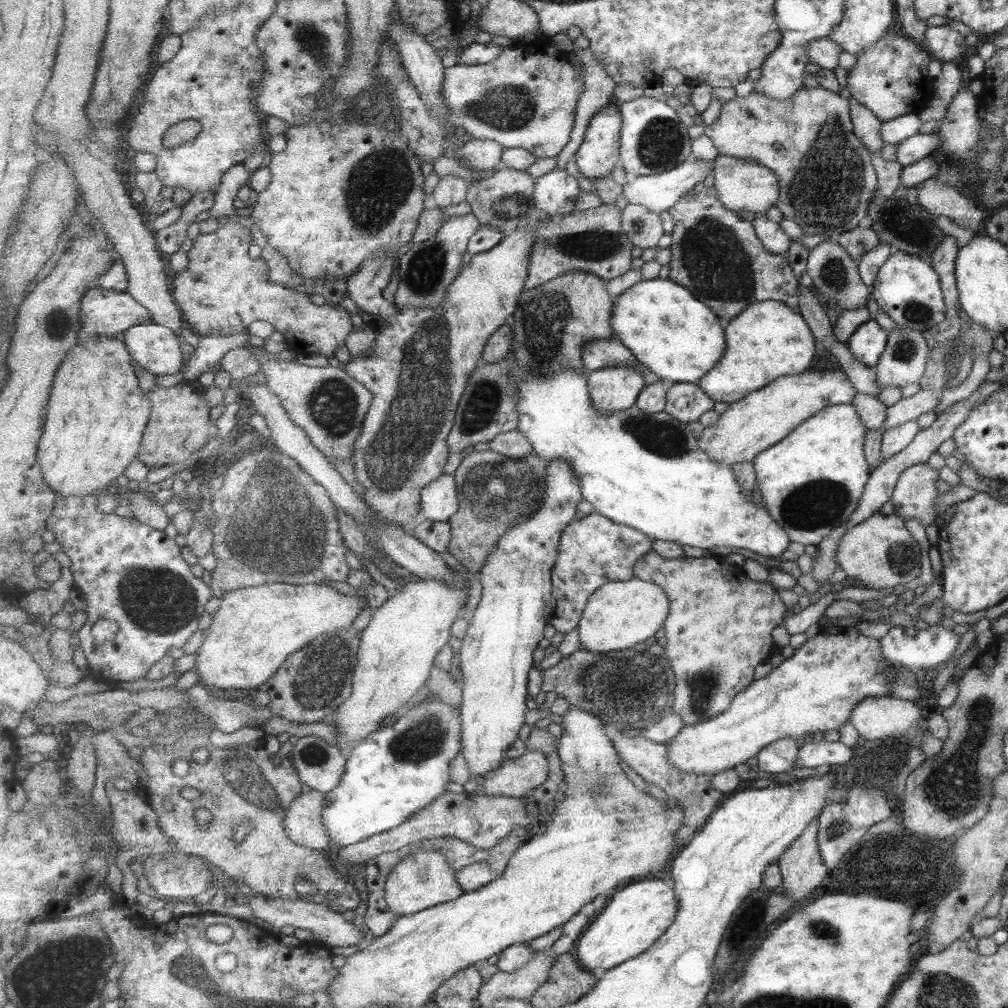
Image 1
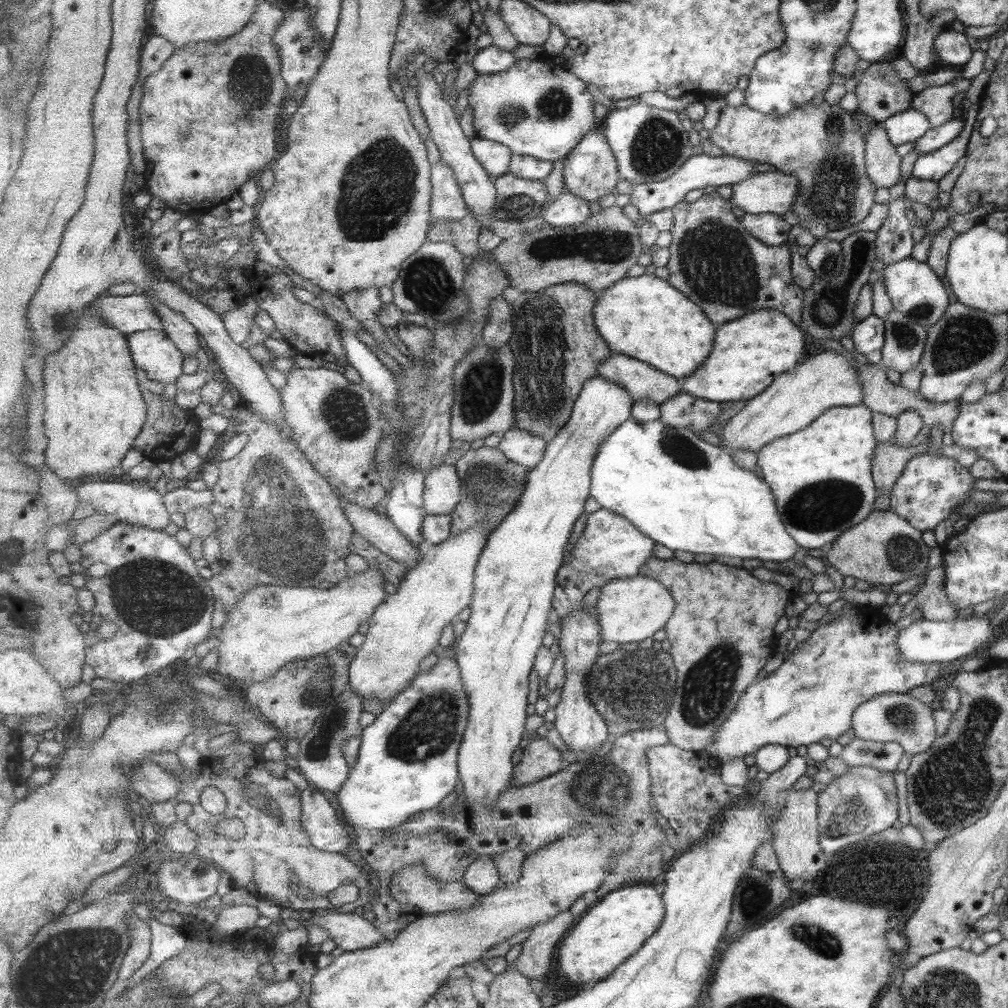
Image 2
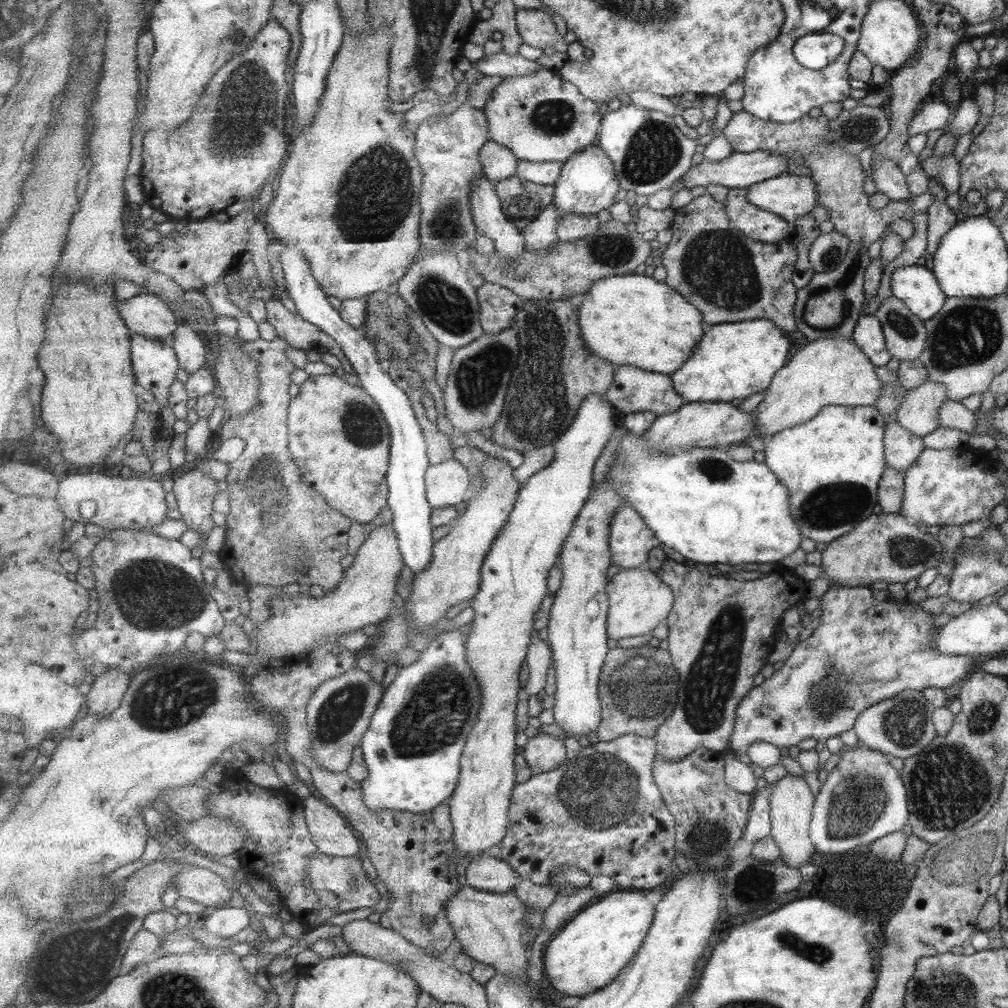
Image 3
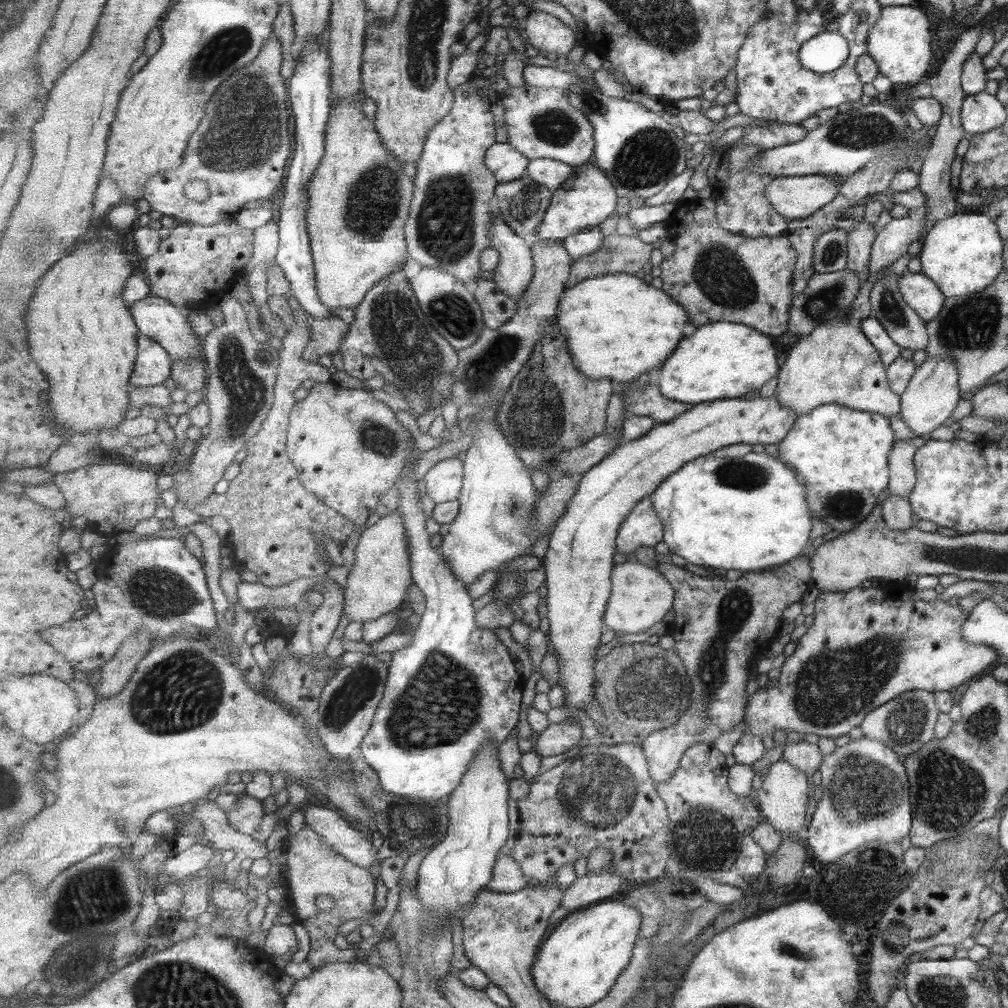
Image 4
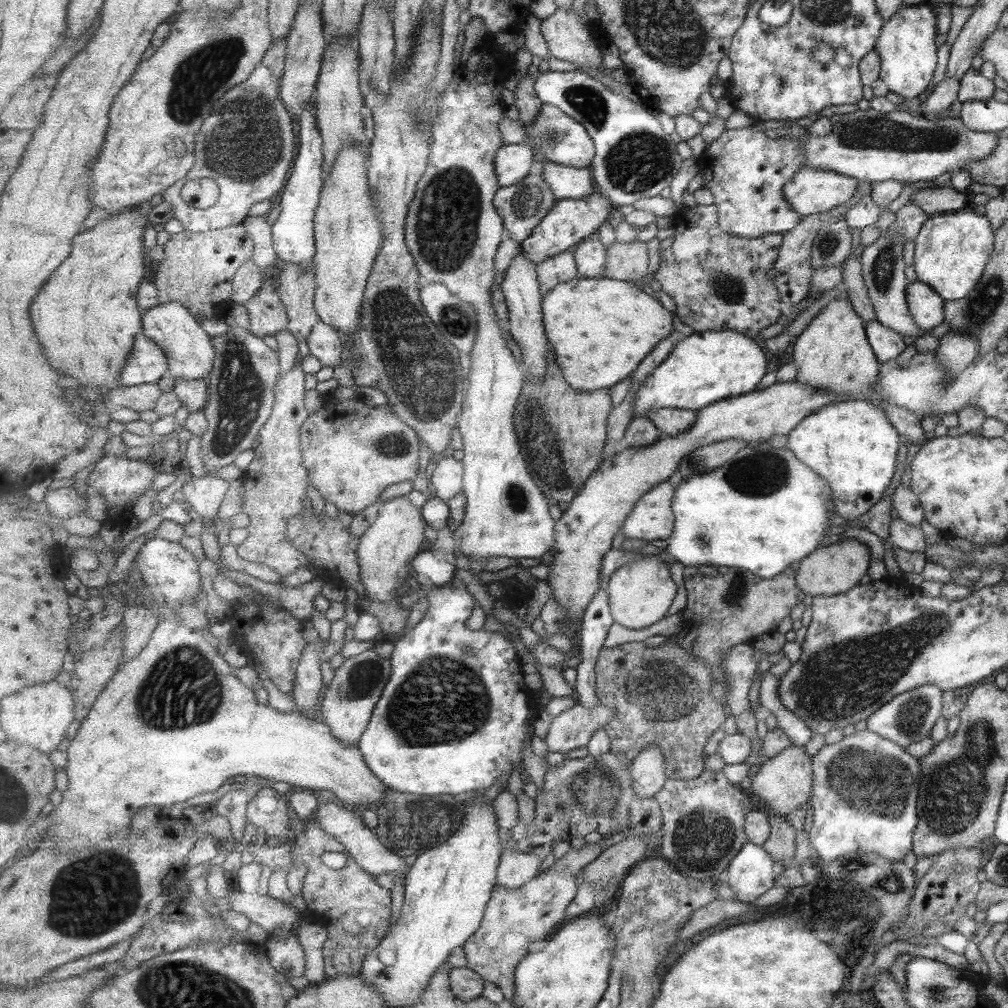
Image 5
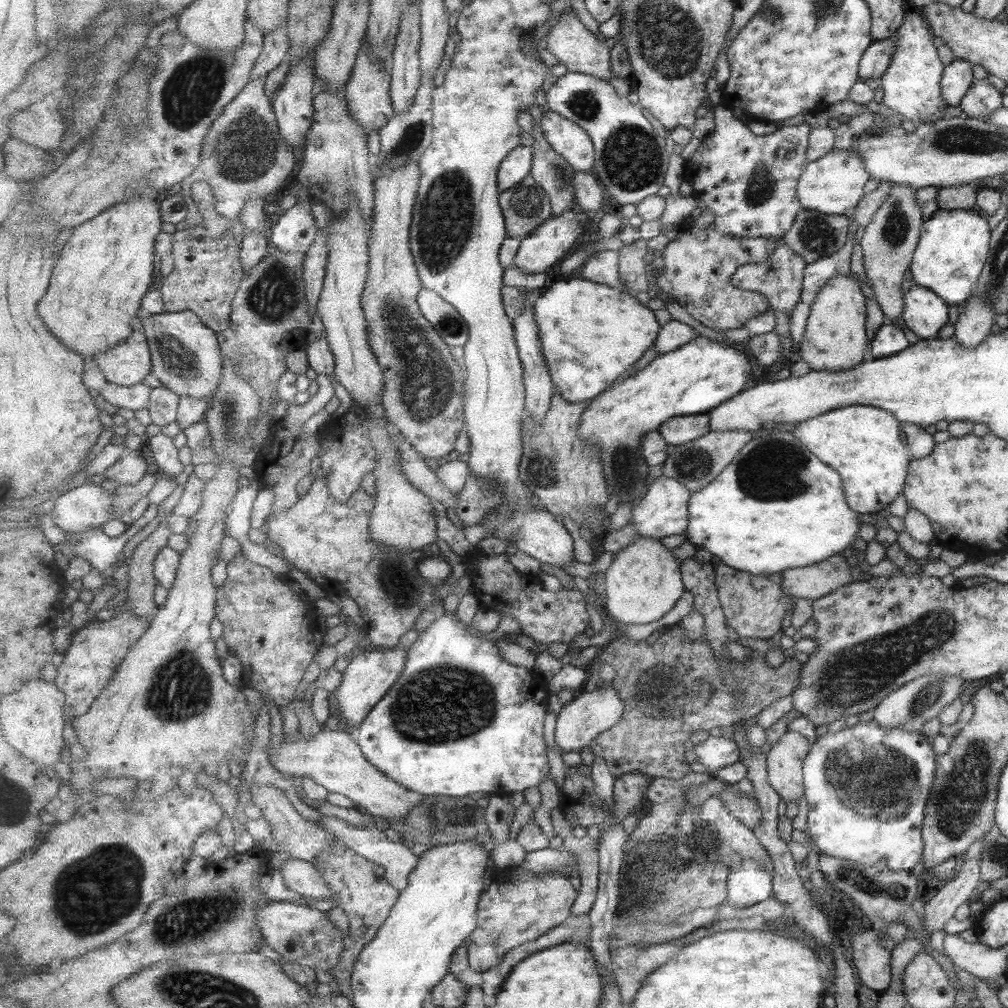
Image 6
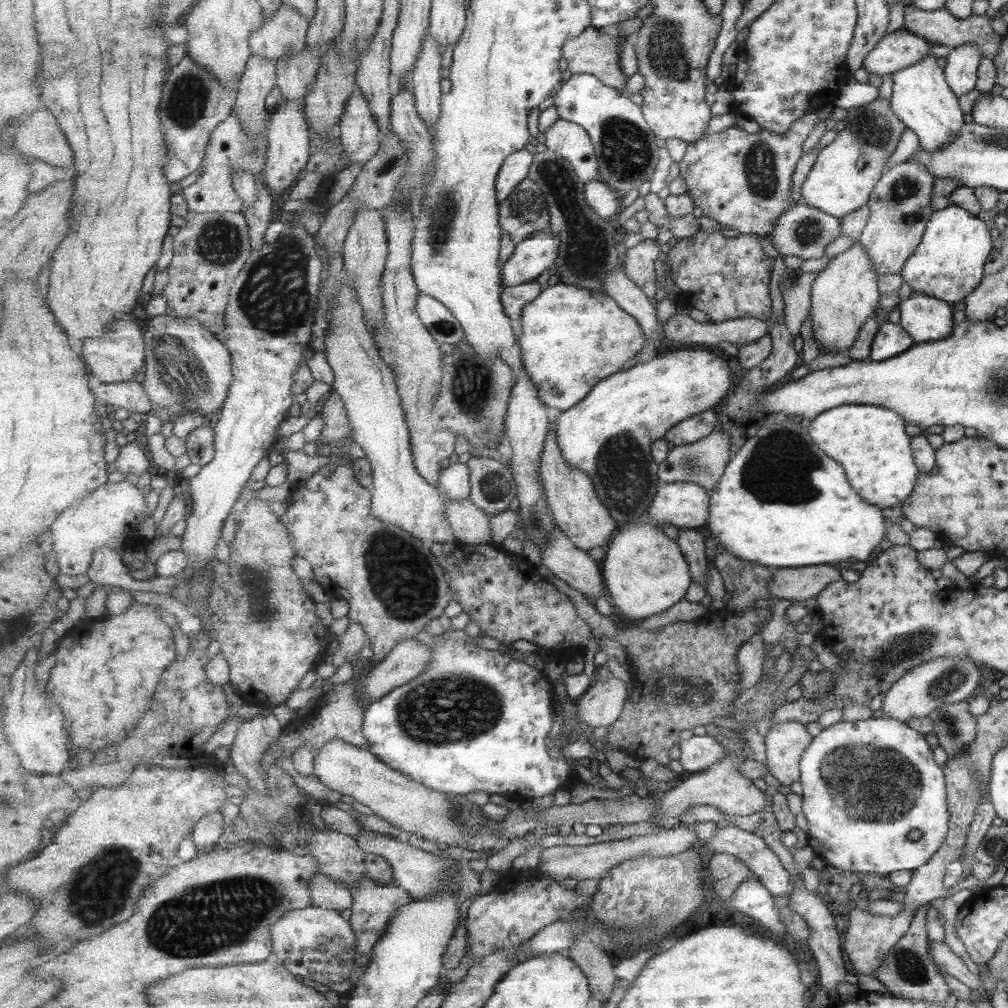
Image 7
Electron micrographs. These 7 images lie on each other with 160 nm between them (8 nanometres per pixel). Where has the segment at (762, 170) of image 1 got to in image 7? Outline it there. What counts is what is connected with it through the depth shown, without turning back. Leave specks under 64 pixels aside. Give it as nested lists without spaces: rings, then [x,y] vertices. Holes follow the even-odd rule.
[[[878,98],[866,106],[847,110],[841,123],[843,126],[838,131],[837,136],[834,136],[833,142],[818,151],[818,155],[807,174],[807,178],[801,184],[800,190],[801,200],[808,207],[815,208],[838,219],[866,204],[884,172],[883,166],[886,158],[895,150],[899,135],[906,128],[902,120],[894,114],[892,104],[887,100]]]

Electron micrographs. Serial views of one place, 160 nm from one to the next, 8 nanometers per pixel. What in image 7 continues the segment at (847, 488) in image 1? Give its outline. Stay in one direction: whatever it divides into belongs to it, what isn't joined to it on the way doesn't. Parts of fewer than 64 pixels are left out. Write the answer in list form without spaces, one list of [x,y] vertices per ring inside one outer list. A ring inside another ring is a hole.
[[[867,403],[841,405],[810,419],[805,429],[829,458],[837,458],[845,474],[849,474],[853,490],[864,502],[889,508],[912,492],[919,470],[911,458],[912,448],[909,448],[909,436],[903,432],[903,418],[896,411]]]

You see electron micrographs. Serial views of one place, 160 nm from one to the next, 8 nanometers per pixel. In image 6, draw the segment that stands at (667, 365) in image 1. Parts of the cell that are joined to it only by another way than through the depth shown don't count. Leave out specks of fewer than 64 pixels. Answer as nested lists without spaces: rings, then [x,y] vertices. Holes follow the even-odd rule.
[[[581,276],[557,281],[545,289],[535,300],[534,311],[554,385],[572,403],[591,401],[618,383],[623,372],[637,364],[645,352],[656,344],[662,329],[655,316],[656,311],[643,306],[635,295]]]

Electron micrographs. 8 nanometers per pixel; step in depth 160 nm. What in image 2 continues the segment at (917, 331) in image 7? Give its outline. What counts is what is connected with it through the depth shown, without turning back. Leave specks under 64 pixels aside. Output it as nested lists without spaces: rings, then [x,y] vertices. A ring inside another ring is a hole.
[[[909,257],[885,265],[881,272],[883,288],[891,301],[892,308],[907,316],[913,323],[923,328],[933,327],[942,317],[950,305],[949,296],[935,276],[935,271],[924,262],[909,260]]]

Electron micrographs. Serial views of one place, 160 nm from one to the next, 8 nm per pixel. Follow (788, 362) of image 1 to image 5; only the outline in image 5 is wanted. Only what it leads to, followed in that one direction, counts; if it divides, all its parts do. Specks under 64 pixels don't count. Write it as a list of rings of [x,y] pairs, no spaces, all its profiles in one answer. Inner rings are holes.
[[[733,329],[694,332],[679,341],[669,358],[644,380],[638,390],[634,418],[664,408],[700,411],[726,398],[740,397],[755,391],[767,370],[767,354],[755,338]]]

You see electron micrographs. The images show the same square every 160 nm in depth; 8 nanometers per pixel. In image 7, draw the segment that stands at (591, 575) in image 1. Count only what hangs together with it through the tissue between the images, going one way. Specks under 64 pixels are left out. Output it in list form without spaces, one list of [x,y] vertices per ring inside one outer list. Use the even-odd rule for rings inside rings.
[[[662,482],[648,510],[659,528],[673,525],[678,530],[707,526],[711,493],[695,482]]]

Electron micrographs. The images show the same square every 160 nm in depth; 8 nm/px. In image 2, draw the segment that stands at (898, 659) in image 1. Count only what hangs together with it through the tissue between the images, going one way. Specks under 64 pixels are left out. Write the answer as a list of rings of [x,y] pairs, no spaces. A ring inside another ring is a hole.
[[[971,615],[965,619],[956,617],[947,622],[922,618],[899,630],[897,647],[900,648],[904,659],[911,663],[947,664],[983,646],[989,640],[989,636],[991,636],[991,626],[989,626],[989,618],[985,619],[985,615],[982,617]]]

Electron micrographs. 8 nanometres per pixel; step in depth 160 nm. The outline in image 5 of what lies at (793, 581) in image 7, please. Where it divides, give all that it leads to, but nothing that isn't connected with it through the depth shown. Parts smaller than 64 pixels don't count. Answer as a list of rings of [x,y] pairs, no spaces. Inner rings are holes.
[[[855,539],[837,542],[820,550],[813,550],[803,561],[796,565],[795,584],[807,596],[825,596],[844,594],[859,584],[861,577],[867,574],[869,565],[868,548]]]

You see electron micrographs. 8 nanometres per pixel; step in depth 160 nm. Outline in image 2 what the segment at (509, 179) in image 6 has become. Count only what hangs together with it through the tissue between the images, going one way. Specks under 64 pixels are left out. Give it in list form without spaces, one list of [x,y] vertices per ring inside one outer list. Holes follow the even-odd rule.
[[[475,136],[471,141],[472,151],[493,179],[510,173],[514,154],[508,146],[479,136]]]

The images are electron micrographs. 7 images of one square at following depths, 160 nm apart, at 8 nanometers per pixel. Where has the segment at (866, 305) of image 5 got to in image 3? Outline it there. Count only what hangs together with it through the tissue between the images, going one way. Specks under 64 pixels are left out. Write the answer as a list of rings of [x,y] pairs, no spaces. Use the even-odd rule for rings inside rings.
[[[742,110],[733,114],[722,134],[737,152],[769,151],[788,158],[794,167],[809,168],[811,176],[808,178],[813,180],[817,188],[819,201],[816,206],[827,210],[828,220],[834,226],[833,231],[846,236],[849,242],[861,243],[867,247],[884,234],[890,222],[909,215],[911,199],[890,200],[883,208],[875,210],[867,206],[867,196],[863,192],[863,170],[857,160],[858,156],[824,139],[829,129],[828,124],[829,119],[823,115],[818,118],[805,115],[798,121],[779,123],[761,120]]]

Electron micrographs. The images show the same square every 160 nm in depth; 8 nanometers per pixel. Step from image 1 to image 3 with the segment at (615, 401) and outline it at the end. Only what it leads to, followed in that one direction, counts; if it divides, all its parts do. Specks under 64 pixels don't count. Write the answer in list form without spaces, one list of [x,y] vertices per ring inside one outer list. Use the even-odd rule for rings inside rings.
[[[590,394],[584,398],[573,424],[560,436],[554,444],[554,459],[549,466],[534,474],[528,483],[519,490],[513,513],[509,516],[508,525],[489,552],[481,573],[480,592],[471,604],[474,609],[472,629],[467,635],[469,667],[483,690],[483,706],[476,727],[469,735],[468,743],[460,758],[460,781],[456,793],[450,800],[451,821],[454,828],[452,840],[458,848],[450,854],[450,863],[456,865],[463,858],[471,856],[471,861],[483,856],[487,849],[501,842],[509,830],[509,811],[512,806],[512,794],[517,786],[516,756],[517,754],[517,709],[520,701],[521,682],[519,674],[529,655],[535,616],[541,612],[543,600],[549,595],[549,572],[560,562],[561,551],[565,540],[572,534],[576,520],[588,503],[593,488],[593,472],[595,464],[601,458],[607,442],[619,430],[618,408],[606,395]]]

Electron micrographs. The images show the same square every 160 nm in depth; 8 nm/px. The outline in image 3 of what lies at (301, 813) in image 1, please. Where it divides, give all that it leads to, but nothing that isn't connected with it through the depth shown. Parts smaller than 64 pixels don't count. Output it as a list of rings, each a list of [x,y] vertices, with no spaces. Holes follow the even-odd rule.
[[[311,794],[303,803],[313,842],[319,850],[329,856],[355,857],[361,850],[361,838],[348,819]]]

